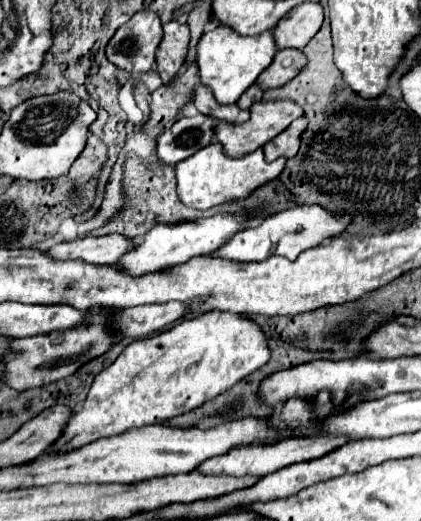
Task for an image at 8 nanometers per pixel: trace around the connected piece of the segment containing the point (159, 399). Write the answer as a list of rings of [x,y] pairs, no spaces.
[[[209,310],[169,330],[131,342],[119,358],[101,370],[83,406],[67,424],[67,432],[51,450],[75,450],[87,442],[121,434],[129,428],[159,424],[213,400],[255,372],[271,358],[267,336],[259,324],[241,314]]]

